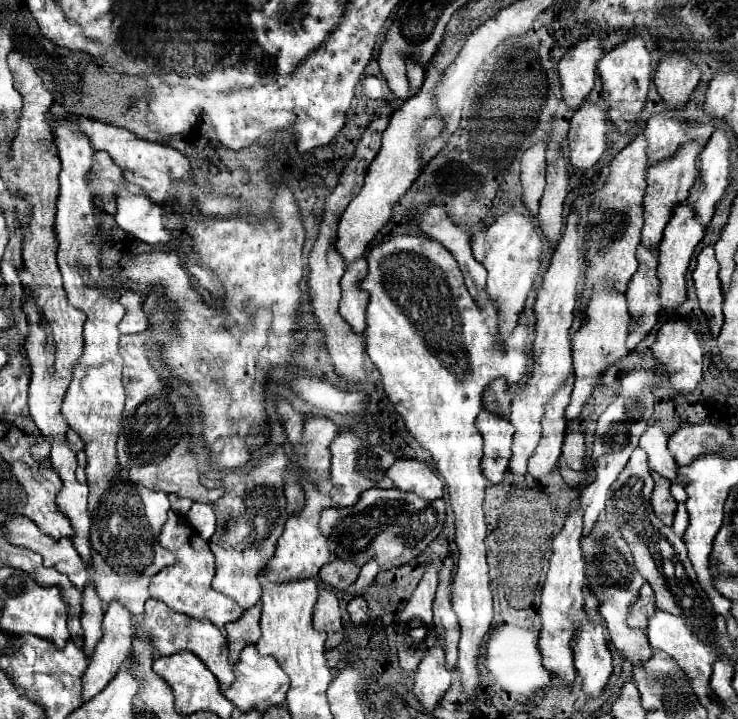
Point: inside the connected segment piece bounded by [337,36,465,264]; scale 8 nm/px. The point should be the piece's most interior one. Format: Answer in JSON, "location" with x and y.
{"location":[395,168]}

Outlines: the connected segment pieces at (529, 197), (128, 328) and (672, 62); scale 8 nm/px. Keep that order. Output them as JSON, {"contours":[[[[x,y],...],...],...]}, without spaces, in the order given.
{"contours":[[[[537,142],[521,158],[521,188],[523,202],[535,216],[539,210],[539,200],[545,190],[545,144]]],[[[127,310],[125,318],[119,324],[121,334],[135,334],[135,332],[143,332],[147,328],[147,316],[143,314],[143,310]]],[[[667,54],[661,58],[655,74],[655,86],[663,104],[669,108],[683,108],[699,84],[699,76],[699,68],[685,56]]]]}

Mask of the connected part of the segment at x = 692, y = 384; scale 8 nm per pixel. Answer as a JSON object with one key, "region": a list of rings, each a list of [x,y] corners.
{"region":[[[671,320],[665,326],[661,326],[661,330],[657,334],[657,342],[653,344],[653,354],[659,360],[659,364],[665,366],[671,388],[677,394],[689,394],[699,386],[699,382],[703,378],[703,374],[701,374],[703,350],[701,350],[701,342],[699,342],[697,334],[691,330],[689,324],[685,324],[681,320]]]}

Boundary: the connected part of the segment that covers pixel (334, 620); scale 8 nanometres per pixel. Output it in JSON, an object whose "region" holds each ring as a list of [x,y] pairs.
{"region":[[[319,588],[317,604],[313,608],[313,626],[327,632],[325,650],[333,650],[343,642],[343,622],[339,600],[331,588]]]}

